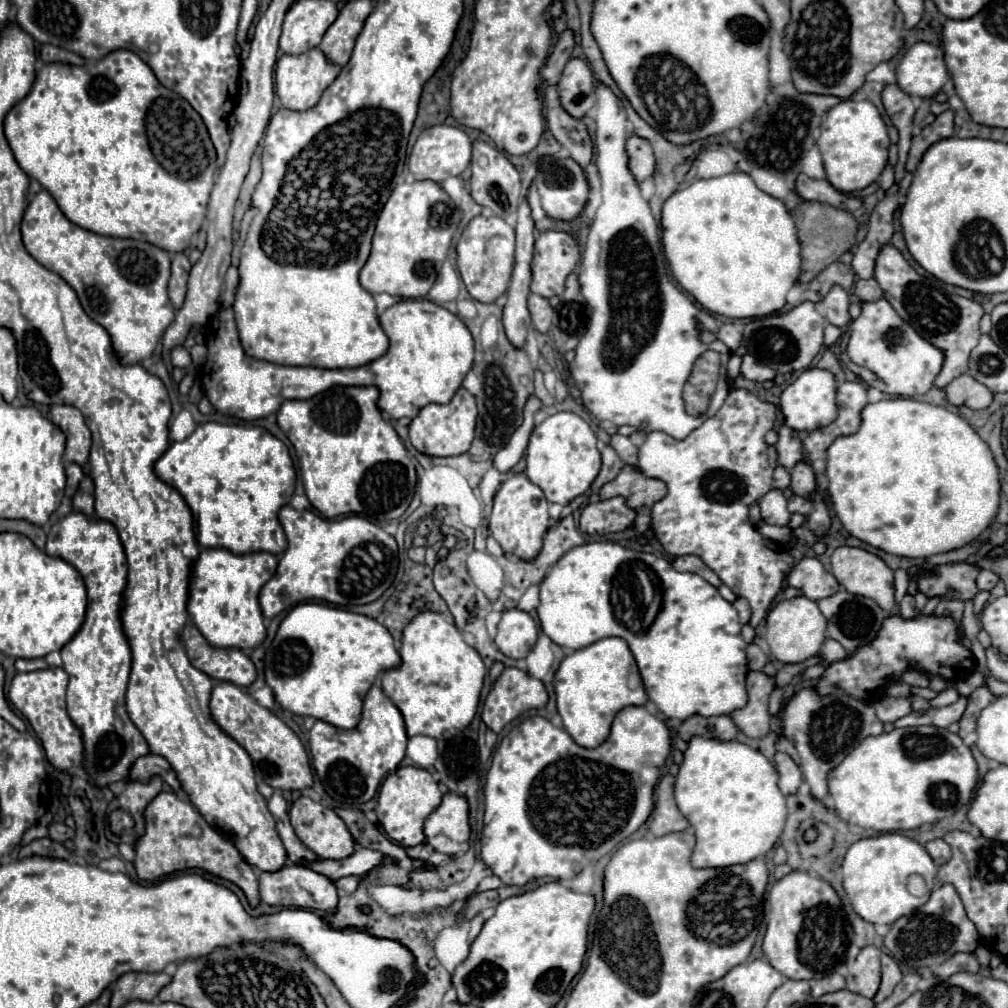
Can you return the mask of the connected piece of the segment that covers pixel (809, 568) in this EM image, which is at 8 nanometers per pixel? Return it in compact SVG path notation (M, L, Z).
M804 557L800 563L796 563L788 577L788 585L802 589L804 595L812 601L830 597L840 589L836 577L828 573L816 557Z

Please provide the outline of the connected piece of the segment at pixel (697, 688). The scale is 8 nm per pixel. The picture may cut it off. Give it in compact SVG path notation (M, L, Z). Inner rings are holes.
M610 541L574 547L554 563L552 571L540 583L538 619L542 631L554 643L568 649L584 649L604 637L624 639L636 659L648 699L670 719L684 721L692 715L730 715L748 701L746 643L740 635L742 625L736 609L700 575L680 573L664 557L634 551Z

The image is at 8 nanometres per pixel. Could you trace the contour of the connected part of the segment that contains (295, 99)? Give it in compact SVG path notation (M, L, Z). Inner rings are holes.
M310 49L302 55L282 55L275 66L276 95L286 109L306 111L320 101L324 89L338 77L338 73L340 73L340 67L332 65L320 49Z

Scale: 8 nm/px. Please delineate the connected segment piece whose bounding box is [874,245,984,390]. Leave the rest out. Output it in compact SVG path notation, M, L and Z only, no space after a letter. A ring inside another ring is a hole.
M886 245L880 251L880 255L876 259L874 279L882 287L884 299L888 299L888 303L894 307L894 311L906 323L910 323L916 329L916 333L922 335L928 343L932 343L934 347L944 351L944 365L942 365L942 371L938 373L934 385L938 389L944 390L944 387L958 375L966 373L970 351L976 347L976 343L980 339L978 323L984 315L984 309L980 307L980 303L960 297L960 295L954 295L946 289L940 289L944 285L934 277L918 275L894 245Z

